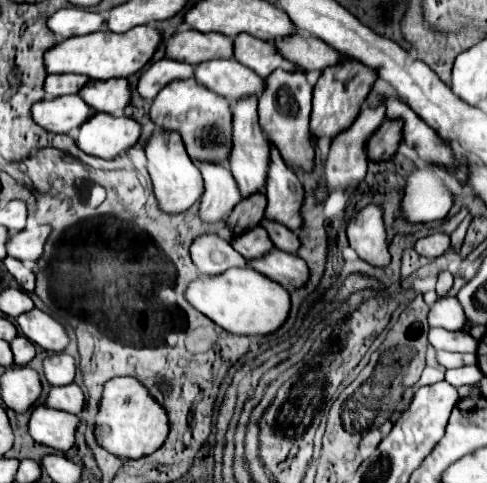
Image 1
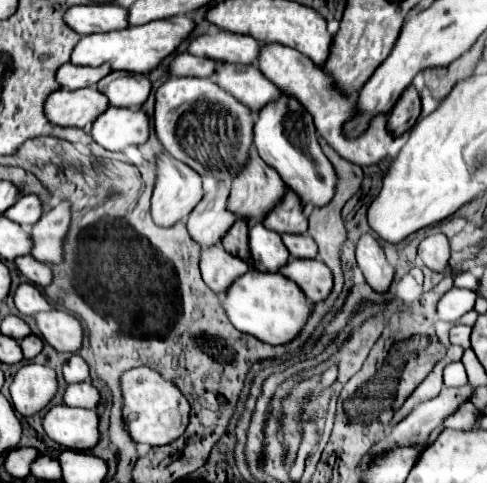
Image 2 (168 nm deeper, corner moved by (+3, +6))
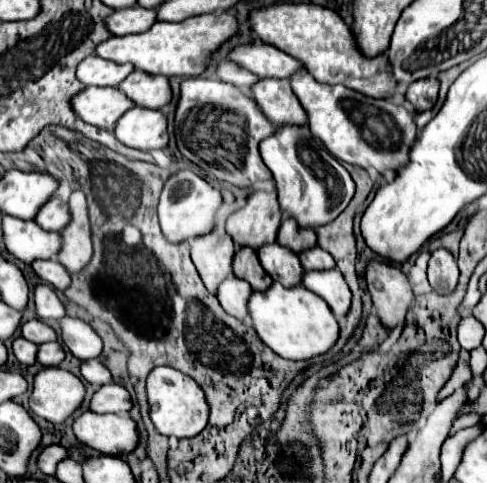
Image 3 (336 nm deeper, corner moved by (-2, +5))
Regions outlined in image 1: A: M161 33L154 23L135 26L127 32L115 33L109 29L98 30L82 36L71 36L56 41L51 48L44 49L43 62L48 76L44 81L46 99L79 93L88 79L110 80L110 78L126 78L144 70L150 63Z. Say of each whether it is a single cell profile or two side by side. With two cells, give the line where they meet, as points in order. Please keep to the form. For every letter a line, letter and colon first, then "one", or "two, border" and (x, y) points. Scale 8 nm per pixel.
A: two, border (48, 75), (50, 73), (72, 72), (84, 74), (89, 78)

